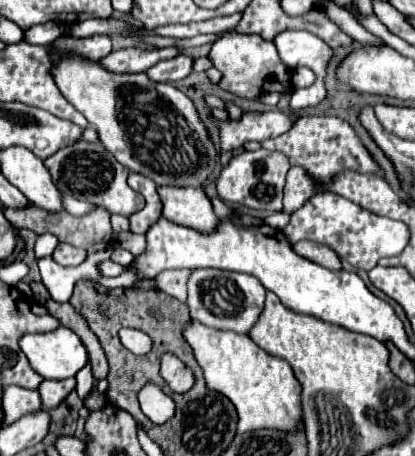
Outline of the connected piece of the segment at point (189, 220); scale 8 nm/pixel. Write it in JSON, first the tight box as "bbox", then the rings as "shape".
{"bbox":[157,186,219,232],"shape":[[[159,186],[157,192],[161,196],[163,216],[167,220],[179,222],[183,226],[191,226],[199,232],[211,232],[219,224],[211,200],[205,196],[203,188]]]}

